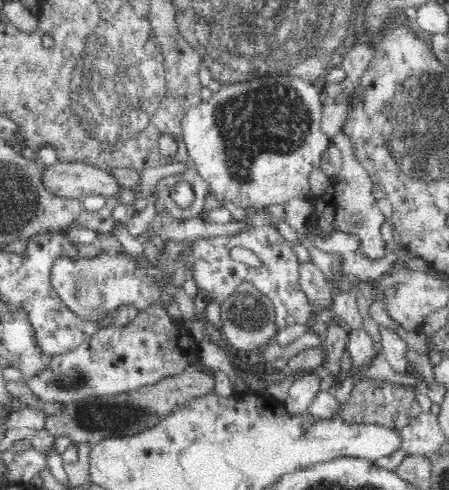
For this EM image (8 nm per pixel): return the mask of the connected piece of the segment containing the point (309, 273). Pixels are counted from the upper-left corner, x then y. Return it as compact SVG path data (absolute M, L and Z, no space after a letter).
M298 262L299 283L308 301L316 310L332 306L334 294L324 274L311 262Z

